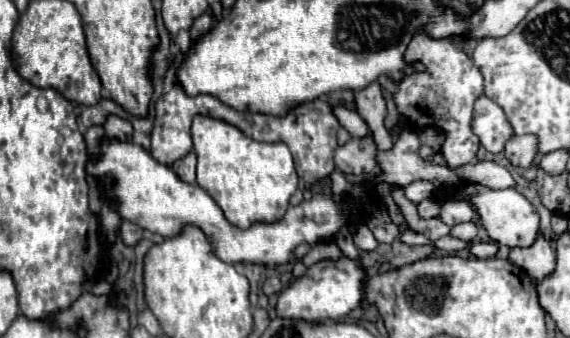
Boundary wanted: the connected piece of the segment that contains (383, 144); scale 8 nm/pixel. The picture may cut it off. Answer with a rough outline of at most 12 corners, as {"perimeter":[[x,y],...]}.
{"perimeter":[[379,83],[355,93],[359,115],[367,121],[381,151],[393,139],[383,125],[387,107]]}

